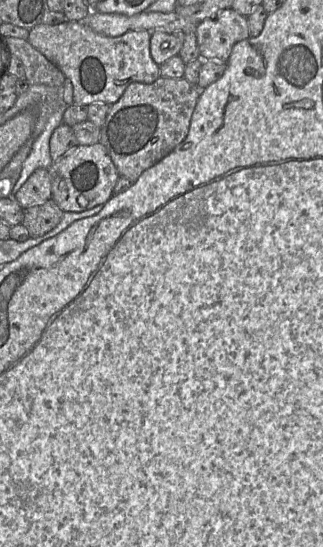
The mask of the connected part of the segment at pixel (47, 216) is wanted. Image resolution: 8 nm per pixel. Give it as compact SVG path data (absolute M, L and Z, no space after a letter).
M49 199L44 203L25 208L22 224L31 238L40 237L60 223L63 213L54 200Z

